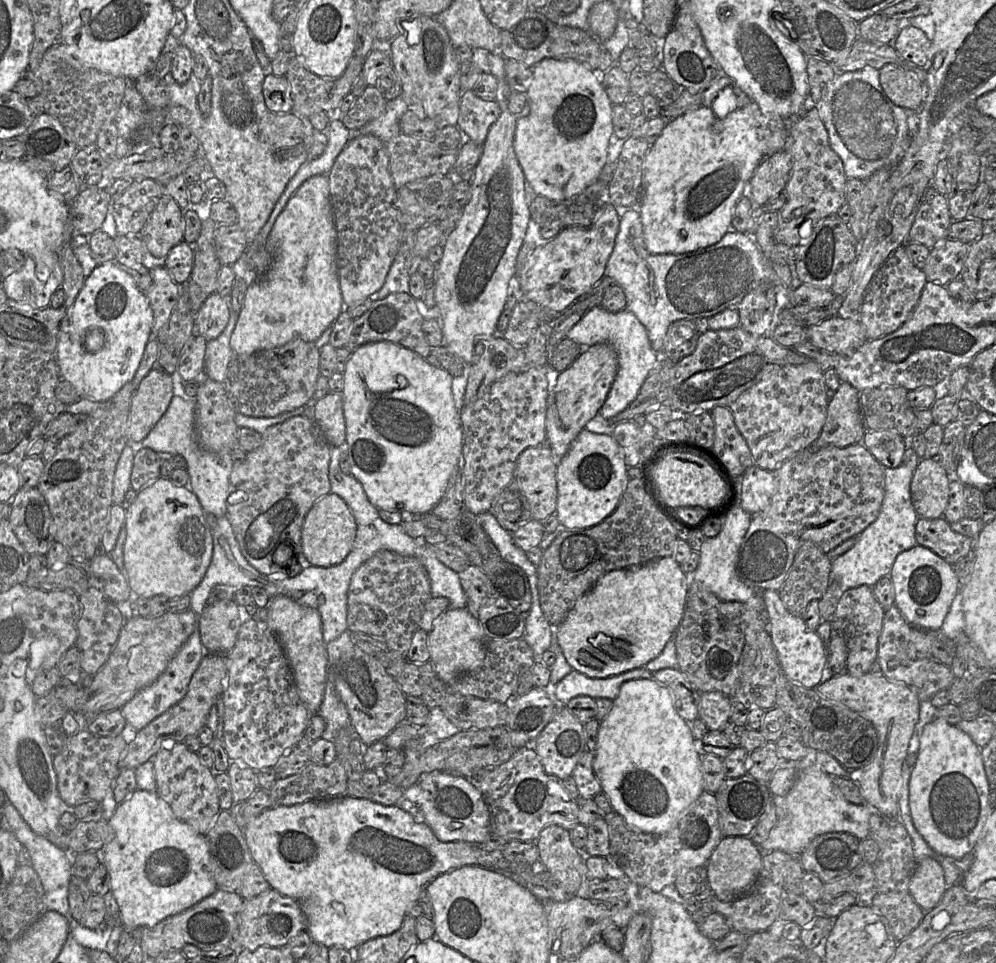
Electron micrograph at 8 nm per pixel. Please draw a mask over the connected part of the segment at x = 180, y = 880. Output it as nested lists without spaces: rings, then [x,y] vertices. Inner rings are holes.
[[[136,789],[117,805],[108,825],[108,842],[101,849],[101,862],[110,874],[110,890],[119,905],[124,932],[131,933],[136,927],[153,927],[192,907],[218,889],[204,835],[178,819],[157,792]]]

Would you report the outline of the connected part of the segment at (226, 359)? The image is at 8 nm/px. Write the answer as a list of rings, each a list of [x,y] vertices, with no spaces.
[[[230,309],[230,318],[224,330],[218,337],[207,342],[203,373],[214,381],[224,382],[228,365],[235,355],[230,347],[230,338],[238,315],[239,313]]]

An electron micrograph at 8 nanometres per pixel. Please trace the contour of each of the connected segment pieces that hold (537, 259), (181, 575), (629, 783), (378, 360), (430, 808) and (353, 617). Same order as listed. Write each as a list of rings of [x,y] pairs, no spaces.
[[[609,202],[604,203],[597,207],[594,222],[591,226],[565,227],[554,239],[548,241],[545,245],[536,247],[521,270],[519,285],[522,300],[533,301],[546,309],[562,313],[579,297],[590,291],[605,277],[605,268],[614,249],[620,219],[616,208]]]
[[[167,477],[149,483],[126,511],[125,527],[123,561],[134,596],[164,594],[170,599],[190,594],[200,583],[211,561],[213,536],[190,487],[176,486]]]
[[[653,678],[633,679],[621,685],[611,710],[600,722],[593,770],[613,812],[622,816],[630,828],[644,833],[668,832],[704,791],[699,743],[693,738],[689,723],[675,710],[669,689]]]
[[[389,341],[366,343],[355,349],[347,360],[343,374],[344,389],[342,400],[346,422],[348,461],[352,476],[361,483],[369,501],[378,510],[408,511],[418,515],[431,512],[446,492],[449,479],[455,469],[459,467],[459,461],[463,457],[464,433],[460,411],[456,407],[452,392],[453,376],[445,370],[429,364],[425,358],[414,351]]]
[[[434,770],[422,773],[417,785],[421,788],[418,808],[424,815],[425,824],[439,841],[480,845],[491,836],[486,803],[479,789],[468,779],[446,771]]]
[[[380,550],[352,575],[347,601],[348,630],[382,637],[389,650],[406,654],[413,634],[419,629],[424,606],[431,597],[428,573],[416,558],[403,556],[390,550]]]

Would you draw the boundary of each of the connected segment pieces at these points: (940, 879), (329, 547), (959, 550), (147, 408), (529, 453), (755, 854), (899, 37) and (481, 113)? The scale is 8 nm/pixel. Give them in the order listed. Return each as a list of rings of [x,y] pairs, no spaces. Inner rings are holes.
[[[927,857],[917,862],[909,885],[909,893],[923,911],[933,909],[941,900],[947,884],[938,861]]]
[[[335,493],[319,498],[307,512],[302,525],[301,546],[307,561],[317,567],[340,564],[350,553],[356,537],[356,522],[347,503]]]
[[[919,517],[915,525],[917,544],[924,546],[949,564],[965,557],[971,549],[971,539],[953,531],[944,518]]]
[[[155,366],[136,388],[126,427],[128,442],[141,442],[167,410],[173,397],[171,374]]]
[[[547,444],[529,447],[517,458],[514,481],[527,500],[531,519],[543,521],[556,514],[558,463]]]
[[[723,837],[706,868],[714,896],[724,902],[734,901],[747,895],[755,886],[762,869],[762,851],[749,837]]]
[[[905,26],[896,35],[893,47],[903,59],[922,68],[927,62],[930,40],[919,28]]]
[[[472,90],[465,91],[460,100],[457,127],[469,141],[483,145],[500,112],[496,101],[485,101]]]

